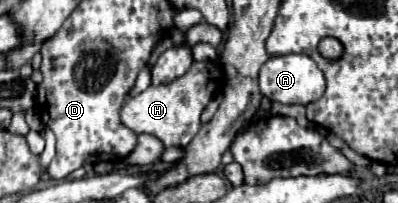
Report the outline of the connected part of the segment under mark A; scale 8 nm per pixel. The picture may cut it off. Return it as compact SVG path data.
M274 55L260 69L260 91L264 97L278 103L302 103L308 105L324 95L326 83L322 71L308 55Z

